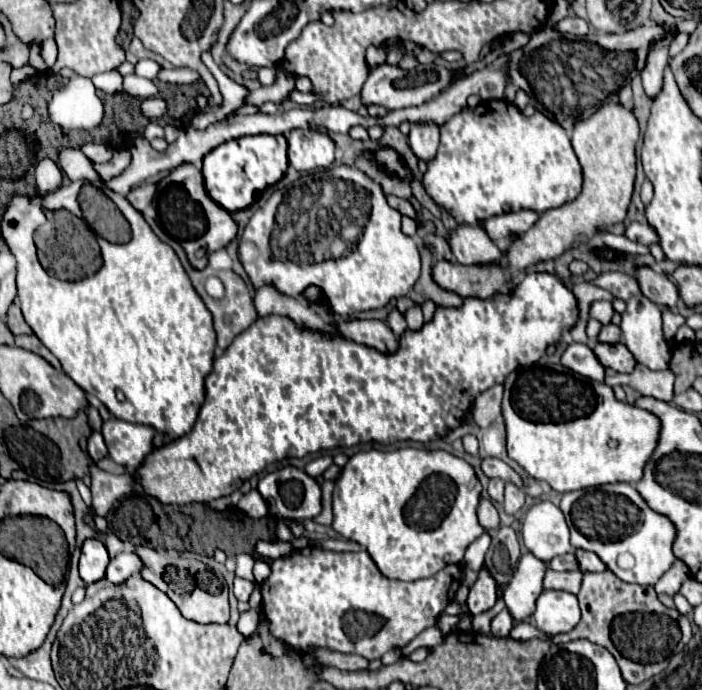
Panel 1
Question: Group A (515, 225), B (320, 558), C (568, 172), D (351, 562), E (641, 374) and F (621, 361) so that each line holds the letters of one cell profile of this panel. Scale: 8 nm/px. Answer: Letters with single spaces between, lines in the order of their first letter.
A
B D
C
E
F

